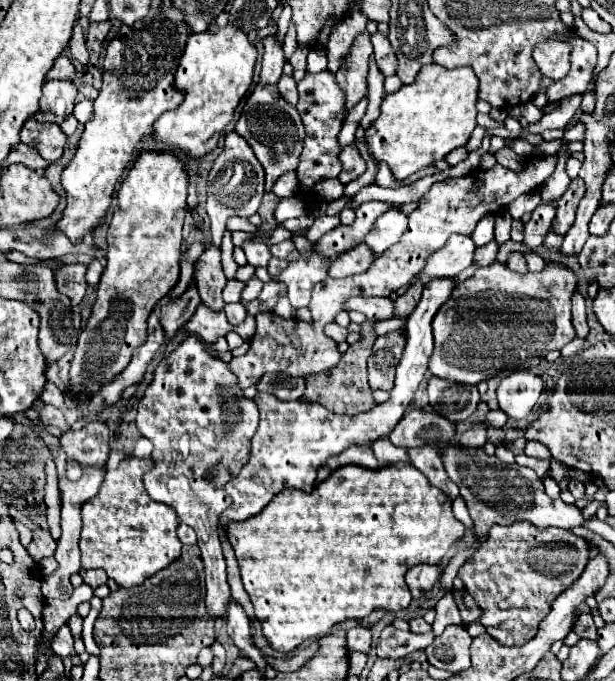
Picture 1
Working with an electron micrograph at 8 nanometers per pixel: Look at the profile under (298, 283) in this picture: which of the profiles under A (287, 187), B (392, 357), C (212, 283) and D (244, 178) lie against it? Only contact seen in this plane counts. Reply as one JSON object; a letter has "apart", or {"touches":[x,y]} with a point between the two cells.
{"A":"apart","B":"apart","C":"apart","D":"apart"}

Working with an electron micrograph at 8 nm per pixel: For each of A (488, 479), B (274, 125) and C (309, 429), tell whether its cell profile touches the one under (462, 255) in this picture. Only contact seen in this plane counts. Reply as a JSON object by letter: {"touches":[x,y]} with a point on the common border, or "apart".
{"A":"apart","B":"apart","C":{"touches":[437,279]}}

